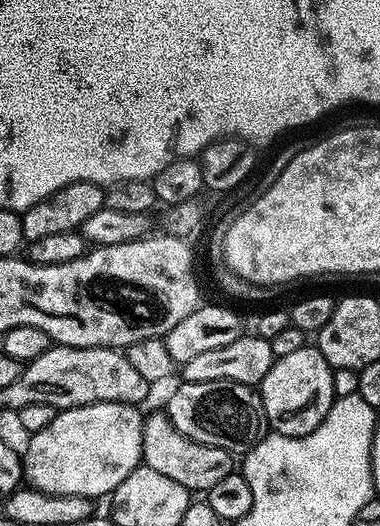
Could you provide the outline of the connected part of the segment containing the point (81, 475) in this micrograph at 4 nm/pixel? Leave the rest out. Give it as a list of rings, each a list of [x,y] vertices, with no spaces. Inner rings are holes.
[[[86,404],[80,408],[65,408],[56,411],[53,422],[45,430],[30,433],[27,452],[22,453],[23,479],[34,491],[44,496],[81,494],[99,498],[99,495],[114,492],[134,468],[140,467],[143,458],[144,413],[133,404]]]

